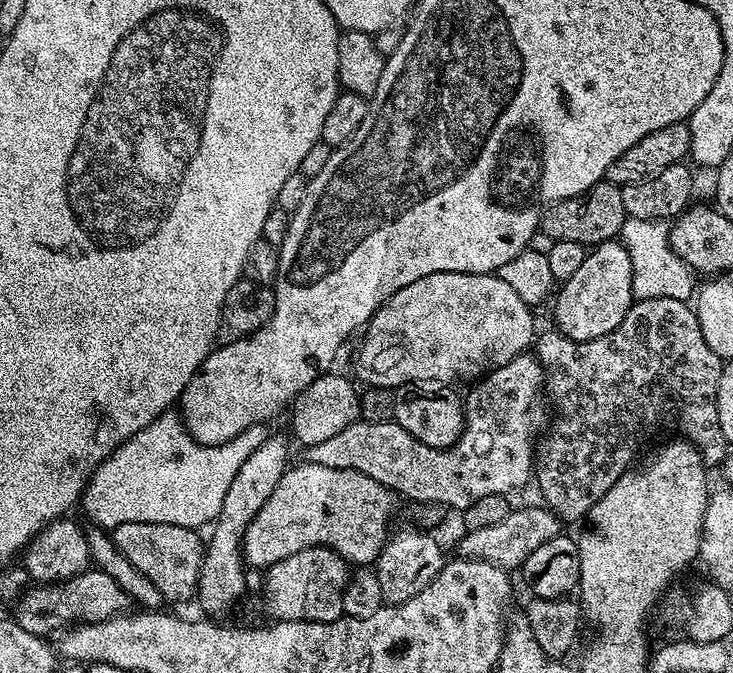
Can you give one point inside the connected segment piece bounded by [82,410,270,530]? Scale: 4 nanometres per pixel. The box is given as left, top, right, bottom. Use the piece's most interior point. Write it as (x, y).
(162, 474)

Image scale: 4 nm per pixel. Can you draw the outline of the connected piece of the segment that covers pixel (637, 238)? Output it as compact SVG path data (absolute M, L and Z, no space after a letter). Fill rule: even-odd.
M628 218L620 230L618 237L624 249L630 254L632 267L632 294L636 300L646 298L674 298L691 301L694 296L694 273L674 250L668 241L669 225L662 220L643 220Z

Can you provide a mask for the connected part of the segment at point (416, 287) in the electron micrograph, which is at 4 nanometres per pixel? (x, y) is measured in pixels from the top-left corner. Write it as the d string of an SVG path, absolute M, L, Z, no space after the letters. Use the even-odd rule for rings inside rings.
M439 272L418 278L418 282L391 296L363 329L364 341L356 352L355 379L369 388L391 390L409 384L435 382L440 386L452 386L455 380L475 381L495 368L506 366L515 356L525 355L533 347L538 327L532 321L532 312L517 291L496 274Z

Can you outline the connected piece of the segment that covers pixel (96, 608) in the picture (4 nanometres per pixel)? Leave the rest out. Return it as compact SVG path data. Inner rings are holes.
M85 570L71 576L69 580L61 580L59 584L29 587L15 601L14 619L30 634L48 638L51 637L51 632L56 634L69 626L93 624L108 620L111 616L121 615L127 609L124 607L129 604L129 596L109 574L99 570Z

